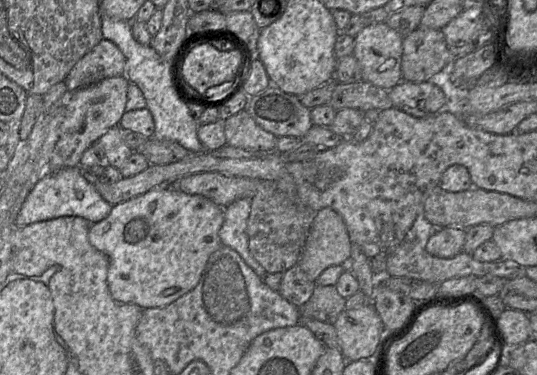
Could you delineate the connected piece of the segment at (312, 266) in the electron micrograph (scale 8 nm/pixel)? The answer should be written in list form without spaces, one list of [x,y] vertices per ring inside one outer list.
[[[331,208],[317,212],[297,266],[311,281],[330,266],[348,263],[351,239],[339,213]]]

